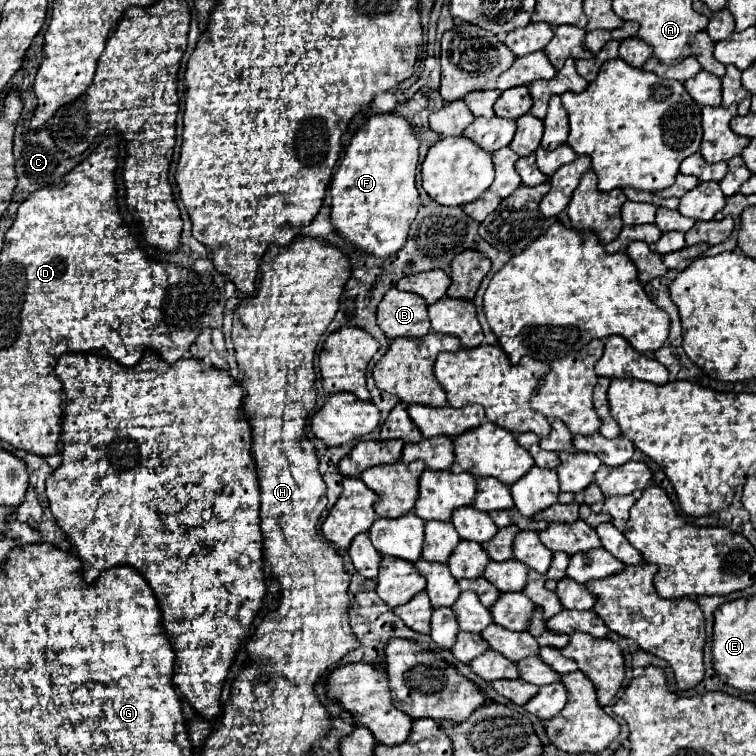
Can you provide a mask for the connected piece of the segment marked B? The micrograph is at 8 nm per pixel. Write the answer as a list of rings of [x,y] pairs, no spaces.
[[[390,288],[376,310],[378,326],[386,338],[422,338],[430,330],[424,298]]]

